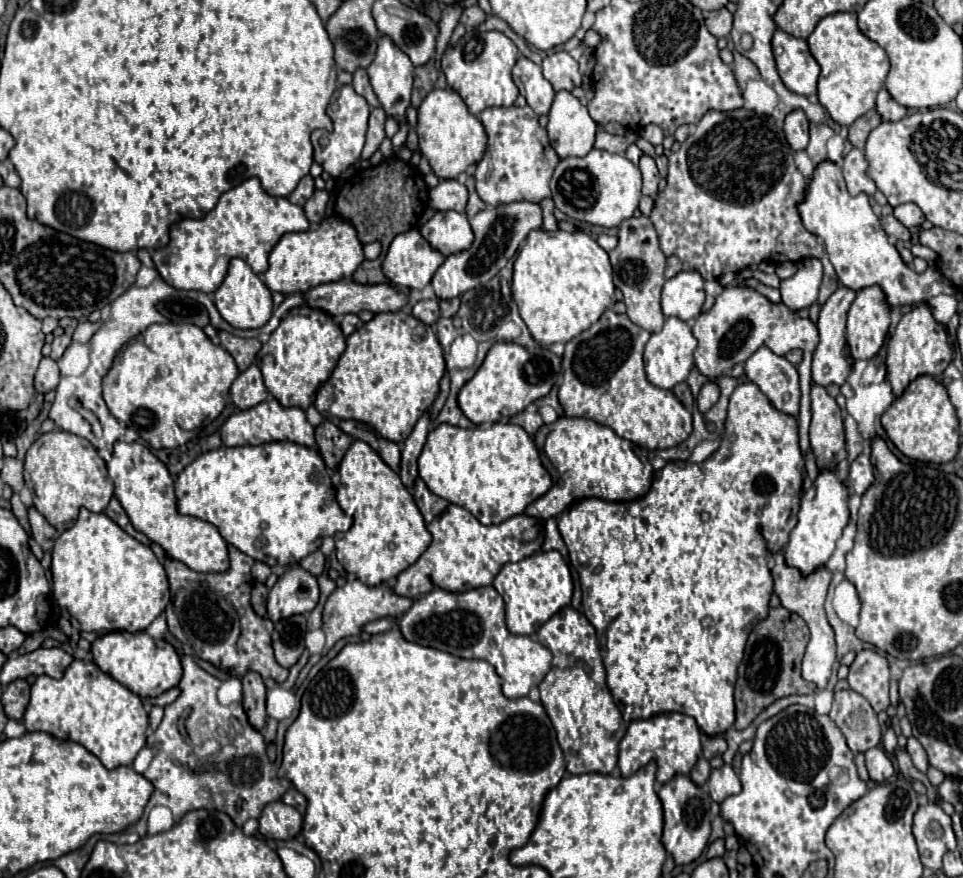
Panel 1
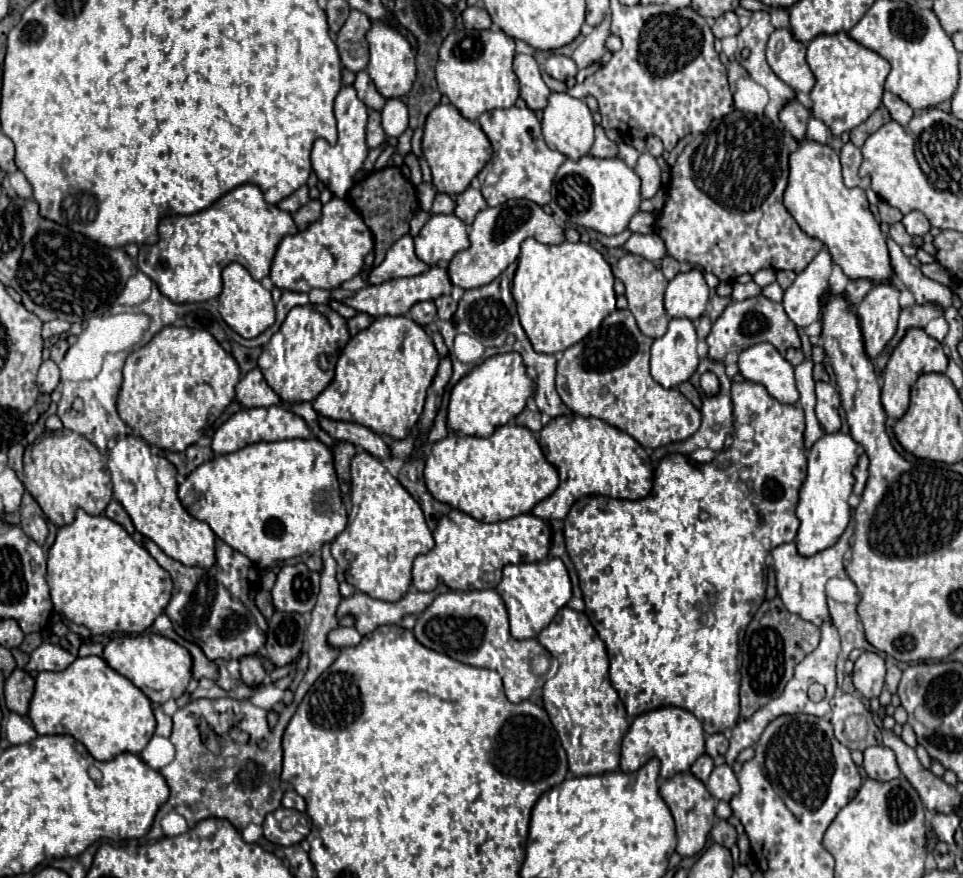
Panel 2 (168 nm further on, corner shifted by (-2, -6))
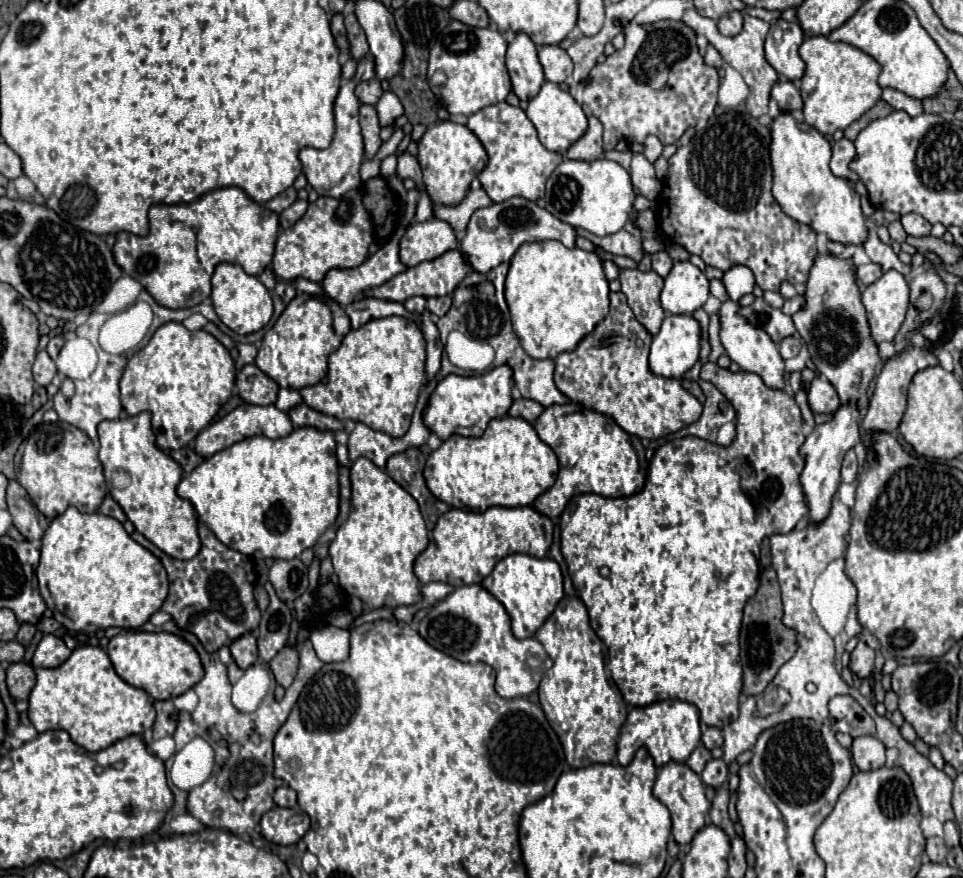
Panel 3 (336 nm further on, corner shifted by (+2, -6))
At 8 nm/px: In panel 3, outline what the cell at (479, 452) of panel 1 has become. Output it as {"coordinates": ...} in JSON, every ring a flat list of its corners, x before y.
{"coordinates":[[514,416,492,420,478,438,450,436,428,456,424,468,426,484,438,500,476,512,484,512,490,506,530,506,556,482,556,476,558,458,552,448,538,438,530,422]]}

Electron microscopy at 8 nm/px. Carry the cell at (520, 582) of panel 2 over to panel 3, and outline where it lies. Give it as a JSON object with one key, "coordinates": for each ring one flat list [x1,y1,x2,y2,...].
{"coordinates":[[510,554,502,558,492,574,480,582,490,594,494,594,506,608,512,620,512,632,516,638,530,638,546,622,546,618,556,608,558,600,565,596,562,588,560,566,550,558,532,558,526,554]]}

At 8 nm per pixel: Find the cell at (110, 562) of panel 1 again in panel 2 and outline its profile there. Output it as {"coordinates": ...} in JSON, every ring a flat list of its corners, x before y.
{"coordinates":[[84,510,76,512,76,520,70,526,62,526,58,530,56,542,48,552,46,580,54,610,70,622,86,626,90,634,144,632,164,612,172,596,170,574,146,552,144,546,136,544,120,524,104,516,90,516]]}

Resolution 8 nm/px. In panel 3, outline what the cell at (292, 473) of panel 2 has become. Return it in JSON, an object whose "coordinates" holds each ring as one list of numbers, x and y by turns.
{"coordinates":[[302,426,276,440,266,436,244,438,206,458,192,474,184,476,178,484,178,494,192,502,200,520,232,550,254,558,298,558,302,550,316,544,320,534,324,534,338,516,338,458,334,432]]}

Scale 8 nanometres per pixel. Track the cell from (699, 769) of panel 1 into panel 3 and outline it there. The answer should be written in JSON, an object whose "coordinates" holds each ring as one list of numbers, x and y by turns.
{"coordinates":[[698,744,696,750,690,754,690,758,686,760,686,764,688,764,692,770,696,770,696,774,700,774,710,758,712,758,712,756,710,756,710,750,708,750,704,744]]}

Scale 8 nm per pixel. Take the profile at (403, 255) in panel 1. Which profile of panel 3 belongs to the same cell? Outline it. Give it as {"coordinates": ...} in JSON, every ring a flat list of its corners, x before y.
{"coordinates":[[396,230,394,236,390,238,390,242,386,242,376,254,372,254,366,262,362,262,360,266,356,268,332,268,328,270,328,274,324,276,324,280,320,282,322,290,326,296,330,296,332,300,336,300,338,304,350,304,356,296,360,296,362,292,366,292,368,288,376,288,376,286,382,286,384,282,388,282,390,278,394,278,396,274,404,272,406,266,400,262,400,256,398,256,398,242,402,238,404,230]]}

